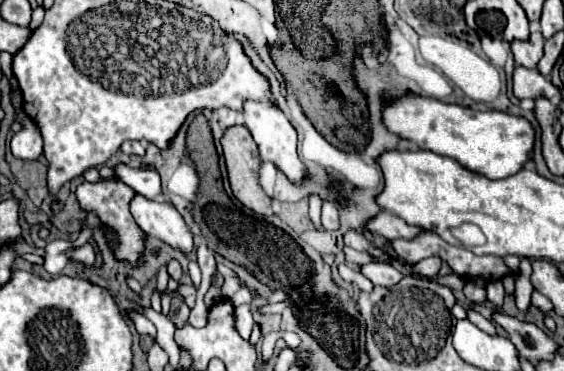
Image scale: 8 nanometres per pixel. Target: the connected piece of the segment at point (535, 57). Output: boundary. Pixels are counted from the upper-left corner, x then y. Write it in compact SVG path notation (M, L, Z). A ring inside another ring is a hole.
M531 31L527 41L511 43L515 65L533 69L539 63L539 59L543 57L543 43L545 43L545 39L543 39L543 35L539 31Z

